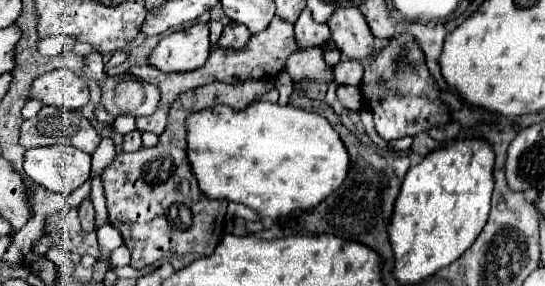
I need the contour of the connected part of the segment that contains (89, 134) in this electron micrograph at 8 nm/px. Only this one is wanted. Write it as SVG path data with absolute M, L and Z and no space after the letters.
M42 107L34 121L22 123L19 142L26 149L62 143L92 153L100 143L100 135L80 111Z

